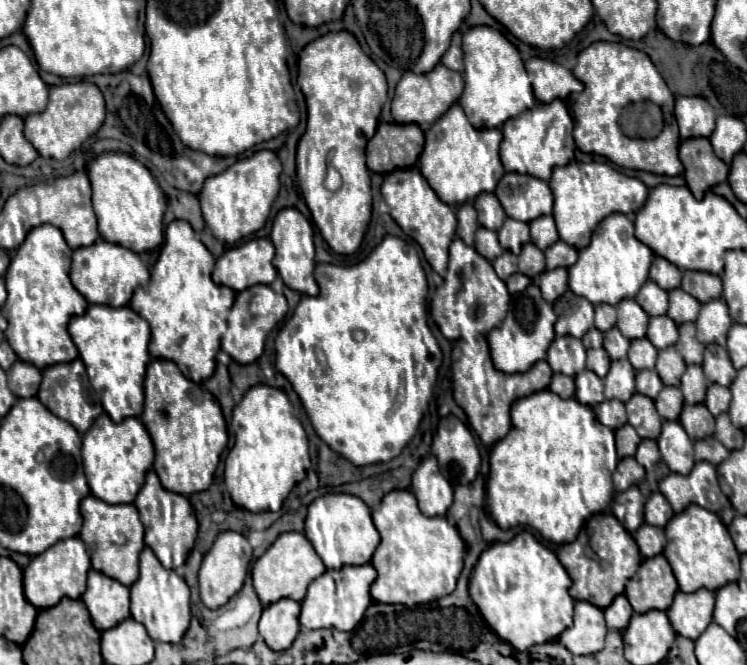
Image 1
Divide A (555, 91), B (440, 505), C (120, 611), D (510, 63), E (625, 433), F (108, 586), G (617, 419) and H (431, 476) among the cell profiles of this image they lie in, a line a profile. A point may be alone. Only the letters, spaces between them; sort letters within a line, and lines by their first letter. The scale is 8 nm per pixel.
A
B H
C F
D
E
G

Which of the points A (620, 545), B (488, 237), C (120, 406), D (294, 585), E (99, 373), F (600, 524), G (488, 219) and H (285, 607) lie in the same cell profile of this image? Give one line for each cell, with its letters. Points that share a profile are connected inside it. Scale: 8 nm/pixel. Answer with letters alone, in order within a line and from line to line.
A F
B
C E
D
G
H

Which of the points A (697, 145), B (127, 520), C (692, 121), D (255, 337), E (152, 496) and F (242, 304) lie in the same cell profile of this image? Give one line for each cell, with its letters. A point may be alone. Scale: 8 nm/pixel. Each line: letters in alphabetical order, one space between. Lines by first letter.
A
B
C
D F
E

